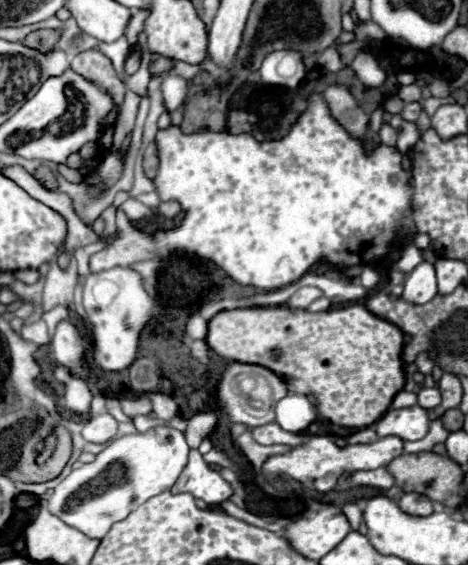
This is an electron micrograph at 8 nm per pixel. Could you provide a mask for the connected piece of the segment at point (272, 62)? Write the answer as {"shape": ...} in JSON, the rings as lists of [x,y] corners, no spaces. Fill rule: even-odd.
{"shape":[[[276,50],[266,54],[258,72],[264,84],[286,88],[296,88],[306,76],[302,54],[294,50]]]}

